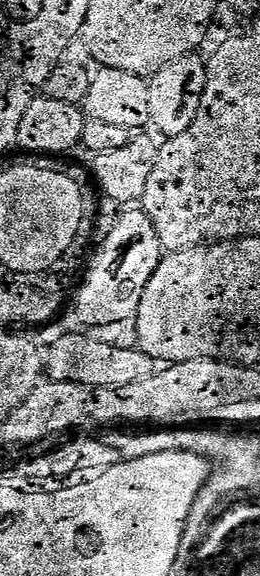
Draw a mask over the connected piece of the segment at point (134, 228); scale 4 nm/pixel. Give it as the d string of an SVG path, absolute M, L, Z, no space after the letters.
M141 210L123 212L126 213L111 226L110 233L103 238L98 253L96 248L89 257L84 272L86 281L83 282L82 289L80 284L72 300L72 308L74 304L74 312L86 330L105 330L113 328L115 324L131 323L140 310L140 298L144 298L144 290L148 282L152 282L152 274L156 274L164 255L156 226L152 226L152 218L148 218L148 214Z

